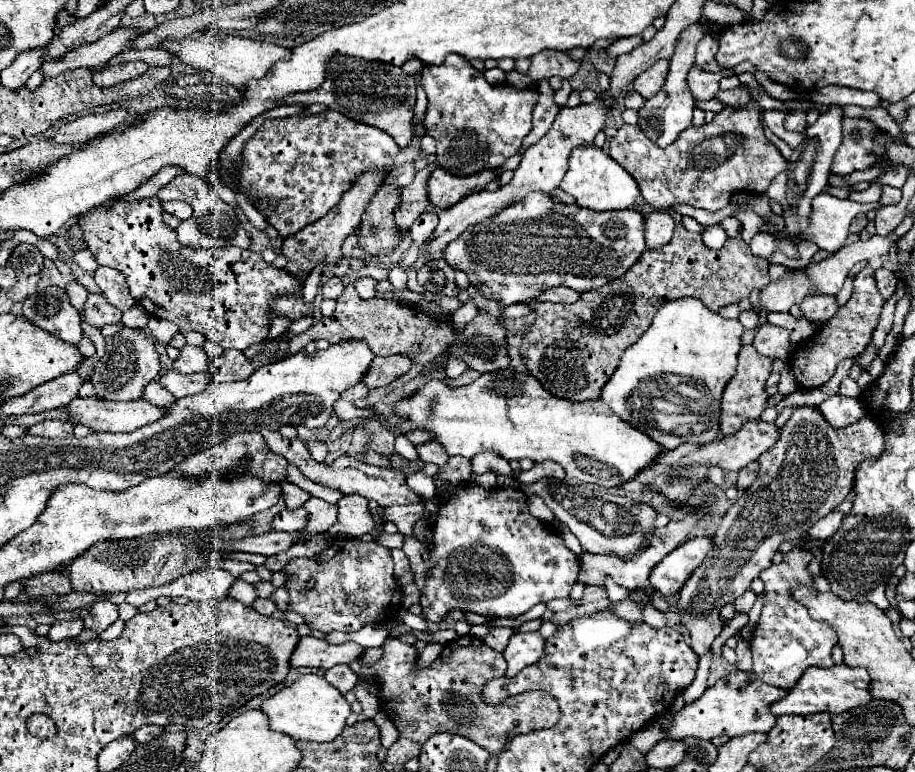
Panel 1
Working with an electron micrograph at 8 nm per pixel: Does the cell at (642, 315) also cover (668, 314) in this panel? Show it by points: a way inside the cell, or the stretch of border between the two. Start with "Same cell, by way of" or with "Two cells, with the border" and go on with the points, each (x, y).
Two cells, with the border (625, 351), (648, 331), (656, 312), (662, 307), (662, 304), (670, 300), (677, 300), (678, 298), (692, 297), (701, 300), (707, 307)

